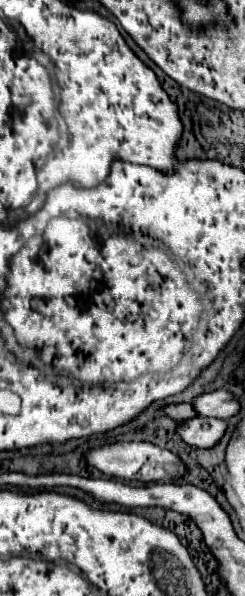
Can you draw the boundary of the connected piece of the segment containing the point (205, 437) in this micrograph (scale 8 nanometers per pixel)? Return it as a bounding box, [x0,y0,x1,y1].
[176,418,226,448]

